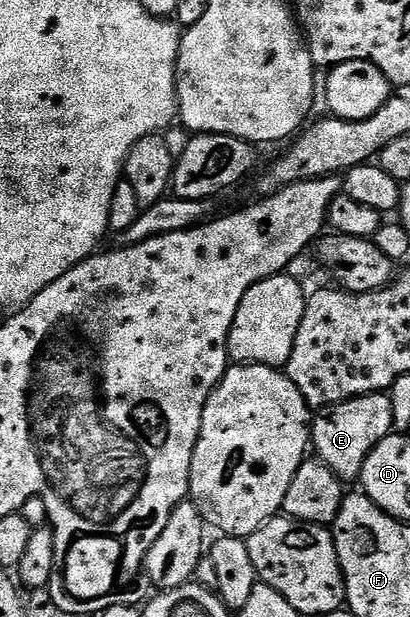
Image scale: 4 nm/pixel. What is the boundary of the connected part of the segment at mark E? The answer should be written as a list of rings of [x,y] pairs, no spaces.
[[[389,394],[361,395],[331,407],[321,408],[312,419],[312,451],[343,481],[361,480],[364,461],[371,449],[394,431],[392,401]]]

